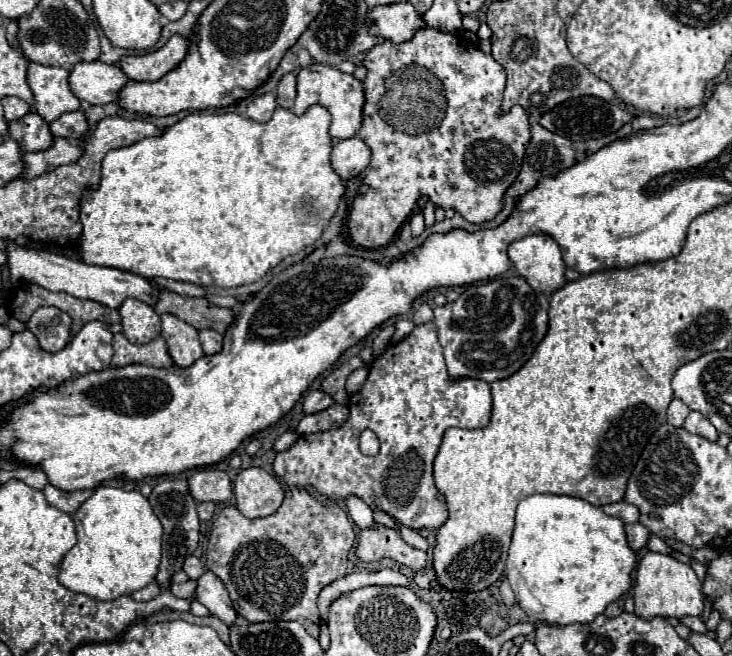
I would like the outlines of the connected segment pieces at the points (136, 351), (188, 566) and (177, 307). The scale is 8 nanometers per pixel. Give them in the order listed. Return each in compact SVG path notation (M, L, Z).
M115 334L113 350L115 350L113 366L127 366L127 364L147 364L155 368L173 366L167 342L161 336L147 344L131 344L123 334Z
M189 556L189 558L185 560L183 570L185 570L185 574L187 574L191 580L197 580L201 574L207 572L207 568L203 566L203 562L201 562L199 558L195 558L195 556Z
M161 290L159 302L153 306L153 310L157 314L175 314L197 330L211 328L219 334L225 334L225 330L235 320L235 314L229 308L219 308L207 298L183 298L169 290Z

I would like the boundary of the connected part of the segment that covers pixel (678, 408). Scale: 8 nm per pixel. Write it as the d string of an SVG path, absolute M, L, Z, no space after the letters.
M673 398L669 408L667 408L667 422L671 422L673 426L683 426L683 422L685 422L689 412L691 410L679 398Z

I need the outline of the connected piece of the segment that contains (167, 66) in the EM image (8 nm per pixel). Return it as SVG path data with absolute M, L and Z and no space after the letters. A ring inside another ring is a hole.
M175 34L169 38L169 42L149 54L139 54L139 56L123 56L121 58L121 70L131 78L131 80L141 80L141 82L155 82L163 78L167 72L175 70L183 58L187 56L189 50L189 40L185 36Z

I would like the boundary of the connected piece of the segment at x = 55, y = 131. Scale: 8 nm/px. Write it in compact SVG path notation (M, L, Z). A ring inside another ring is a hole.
M81 110L77 112L67 112L63 116L59 116L55 122L49 124L51 128L51 134L57 138L67 138L67 140L83 140L87 130L89 130L89 124L87 124L87 118Z

